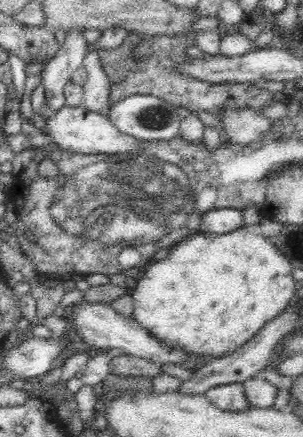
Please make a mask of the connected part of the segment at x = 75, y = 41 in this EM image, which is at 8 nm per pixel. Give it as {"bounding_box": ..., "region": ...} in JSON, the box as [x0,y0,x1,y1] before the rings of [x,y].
{"bounding_box":[41,29,88,111],"region":[[[72,29],[60,46],[59,51],[49,61],[45,62],[41,72],[41,85],[45,102],[49,108],[57,111],[65,107],[65,84],[73,72],[82,66],[84,55],[88,52],[83,30]]]}

